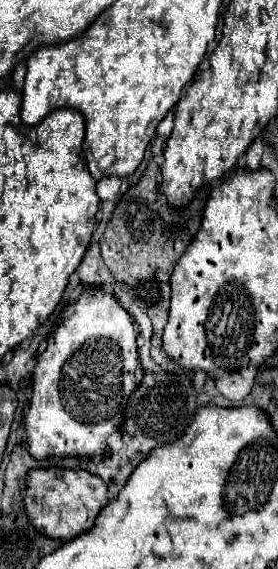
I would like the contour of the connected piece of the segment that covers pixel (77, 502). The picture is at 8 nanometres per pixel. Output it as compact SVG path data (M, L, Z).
M32 469L26 479L26 515L30 523L42 535L58 541L70 541L80 533L86 533L94 527L94 521L100 509L108 503L106 483L86 471L72 469Z

